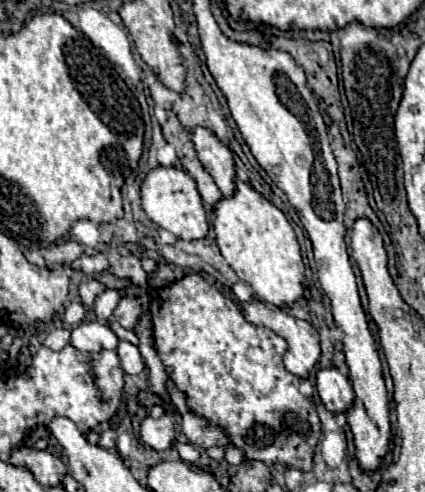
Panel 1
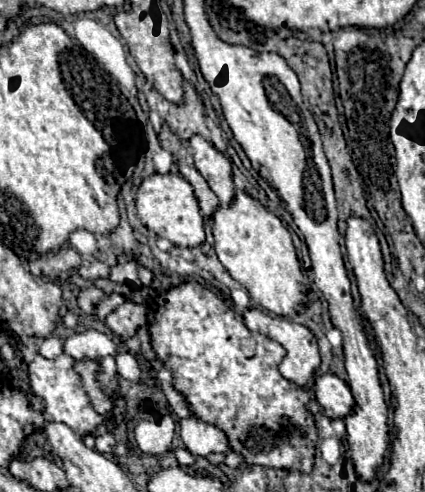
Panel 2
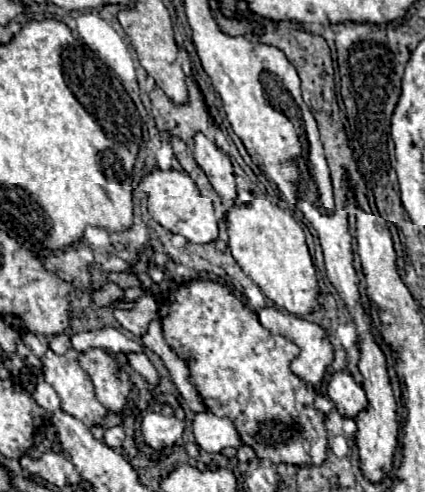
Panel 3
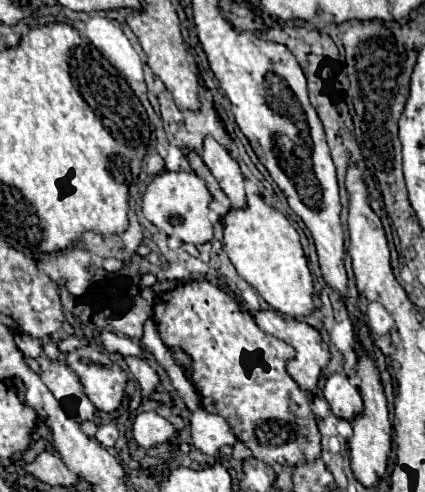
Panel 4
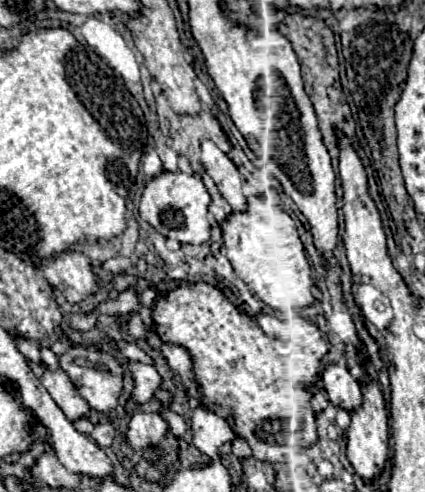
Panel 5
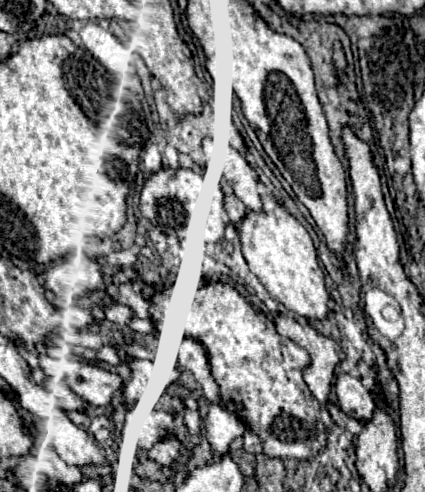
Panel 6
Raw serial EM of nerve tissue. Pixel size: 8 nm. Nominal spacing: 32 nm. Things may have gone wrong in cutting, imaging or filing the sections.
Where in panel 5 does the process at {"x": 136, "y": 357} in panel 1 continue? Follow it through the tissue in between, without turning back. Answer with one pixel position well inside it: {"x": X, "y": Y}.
{"x": 146, "y": 380}

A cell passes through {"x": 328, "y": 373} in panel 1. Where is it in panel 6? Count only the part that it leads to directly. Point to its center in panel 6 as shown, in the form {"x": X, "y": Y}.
{"x": 354, "y": 400}

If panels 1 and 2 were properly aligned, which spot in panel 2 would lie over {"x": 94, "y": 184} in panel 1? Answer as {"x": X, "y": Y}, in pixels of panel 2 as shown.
{"x": 88, "y": 190}

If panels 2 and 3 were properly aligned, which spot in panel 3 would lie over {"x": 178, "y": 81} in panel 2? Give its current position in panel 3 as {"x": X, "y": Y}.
{"x": 178, "y": 76}

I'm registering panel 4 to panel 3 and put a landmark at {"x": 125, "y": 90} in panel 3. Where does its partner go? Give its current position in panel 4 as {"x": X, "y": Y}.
{"x": 132, "y": 90}

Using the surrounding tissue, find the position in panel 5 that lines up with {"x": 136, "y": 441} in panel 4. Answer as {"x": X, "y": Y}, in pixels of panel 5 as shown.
{"x": 134, "y": 441}

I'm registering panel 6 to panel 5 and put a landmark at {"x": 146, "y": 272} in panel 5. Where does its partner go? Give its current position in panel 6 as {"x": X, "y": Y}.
{"x": 142, "y": 266}

